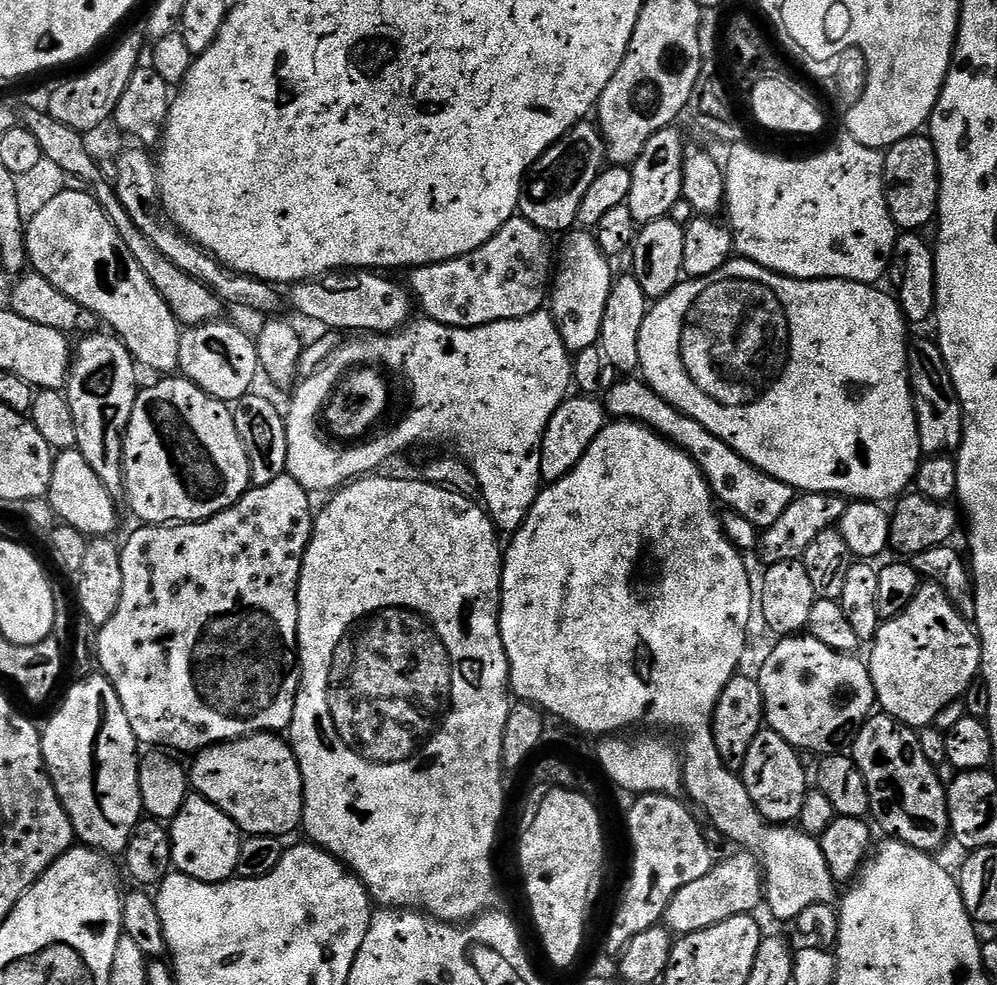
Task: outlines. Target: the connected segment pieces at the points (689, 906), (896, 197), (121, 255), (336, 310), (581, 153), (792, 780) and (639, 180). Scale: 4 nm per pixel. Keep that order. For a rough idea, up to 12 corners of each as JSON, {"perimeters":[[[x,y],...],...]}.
{"perimeters":[[[737,851],[682,886],[663,923],[677,937],[762,904],[760,863]],[[916,133],[884,157],[884,193],[902,232],[936,217],[940,167]],[[91,191],[27,221],[28,262],[141,369],[182,326]],[[376,270],[291,285],[300,316],[341,334],[391,334],[409,289]],[[595,123],[575,124],[524,175],[518,212],[538,230],[577,227],[606,164]],[[770,727],[746,750],[746,794],[792,826],[810,791],[795,746]],[[658,130],[631,165],[637,225],[682,198],[686,140]]]}

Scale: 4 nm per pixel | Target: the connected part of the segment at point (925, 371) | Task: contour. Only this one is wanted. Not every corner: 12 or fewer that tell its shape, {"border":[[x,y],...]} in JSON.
{"border":[[935,339],[909,343],[921,453],[959,449],[964,411]]}

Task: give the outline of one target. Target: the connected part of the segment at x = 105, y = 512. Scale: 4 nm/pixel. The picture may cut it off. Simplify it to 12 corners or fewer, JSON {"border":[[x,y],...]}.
{"border":[[75,450],[52,462],[48,505],[83,536],[108,538],[117,501]]}

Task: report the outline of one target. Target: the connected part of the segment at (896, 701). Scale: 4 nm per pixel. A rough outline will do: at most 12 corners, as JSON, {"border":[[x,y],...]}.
{"border":[[939,584],[881,623],[877,705],[917,730],[981,675],[980,637]]}

